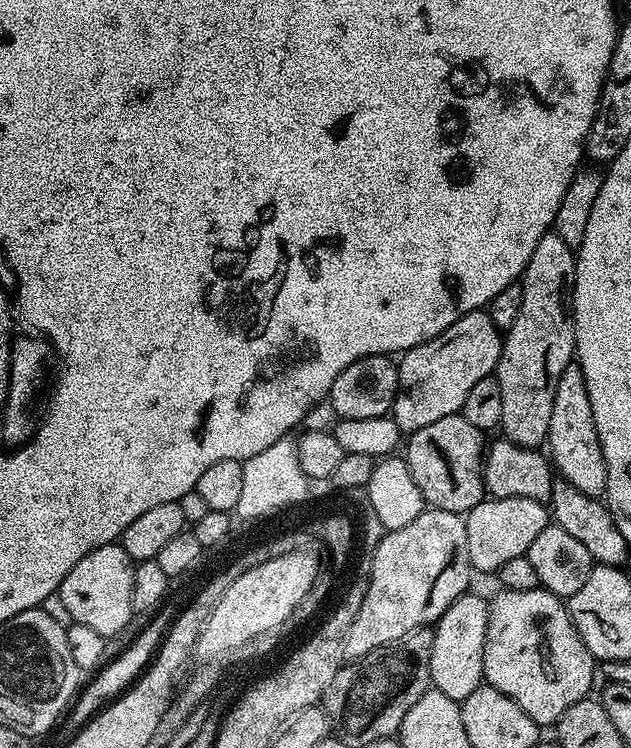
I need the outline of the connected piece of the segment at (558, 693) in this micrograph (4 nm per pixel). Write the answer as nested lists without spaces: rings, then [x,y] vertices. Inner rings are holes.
[[[537,586],[532,589],[510,589],[504,588],[498,591],[496,597],[491,597],[488,605],[488,621],[486,622],[484,653],[482,654],[482,662],[484,663],[484,680],[494,690],[502,690],[502,694],[506,694],[506,698],[510,698],[514,702],[518,702],[518,706],[522,706],[522,710],[526,710],[526,714],[538,726],[555,725],[557,718],[578,700],[583,700],[589,695],[588,692],[592,688],[592,675],[598,672],[597,661],[590,654],[590,650],[586,650],[586,646],[582,642],[582,638],[578,634],[578,630],[574,626],[574,622],[568,613],[568,605],[561,597],[556,596],[547,589]]]

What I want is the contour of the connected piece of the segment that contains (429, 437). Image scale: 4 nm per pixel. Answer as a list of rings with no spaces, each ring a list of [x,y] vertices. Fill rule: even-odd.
[[[461,414],[438,418],[438,422],[430,422],[430,426],[422,426],[422,430],[407,437],[408,449],[402,452],[402,458],[408,463],[425,505],[466,514],[485,499],[482,475],[482,457],[486,451],[484,438],[485,433]]]

